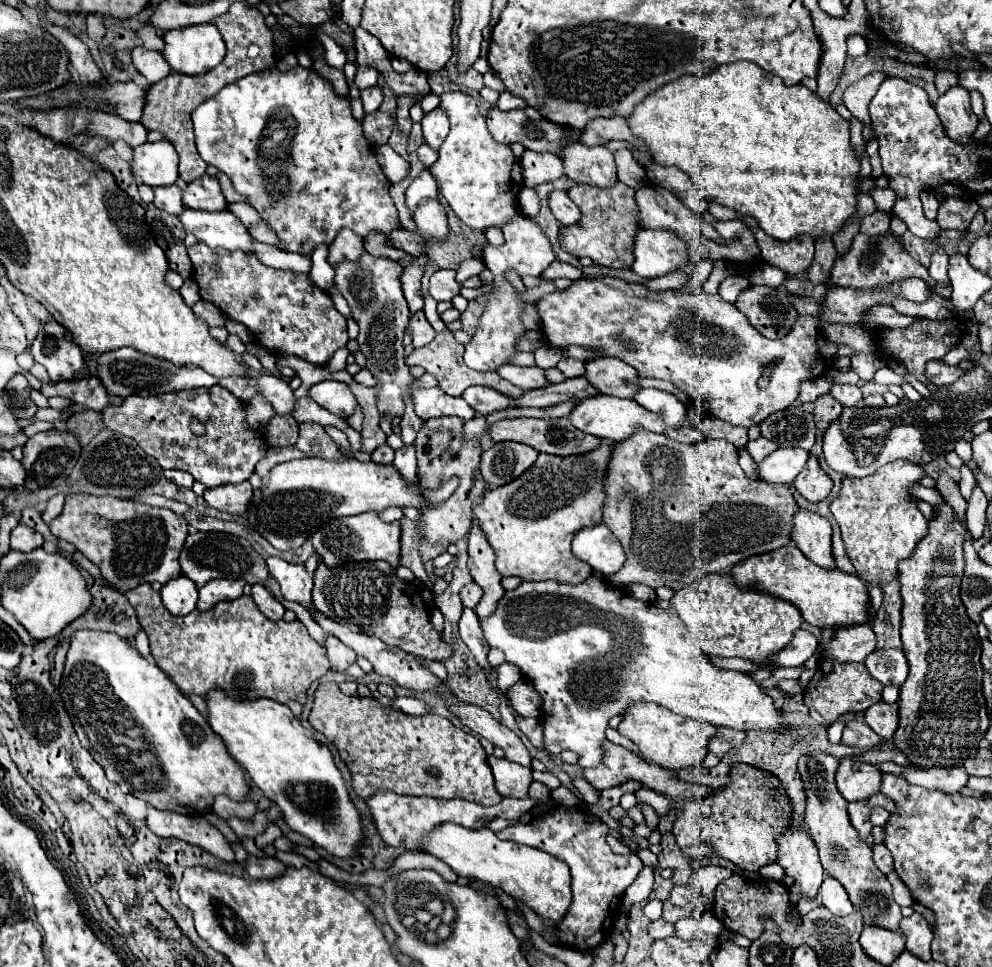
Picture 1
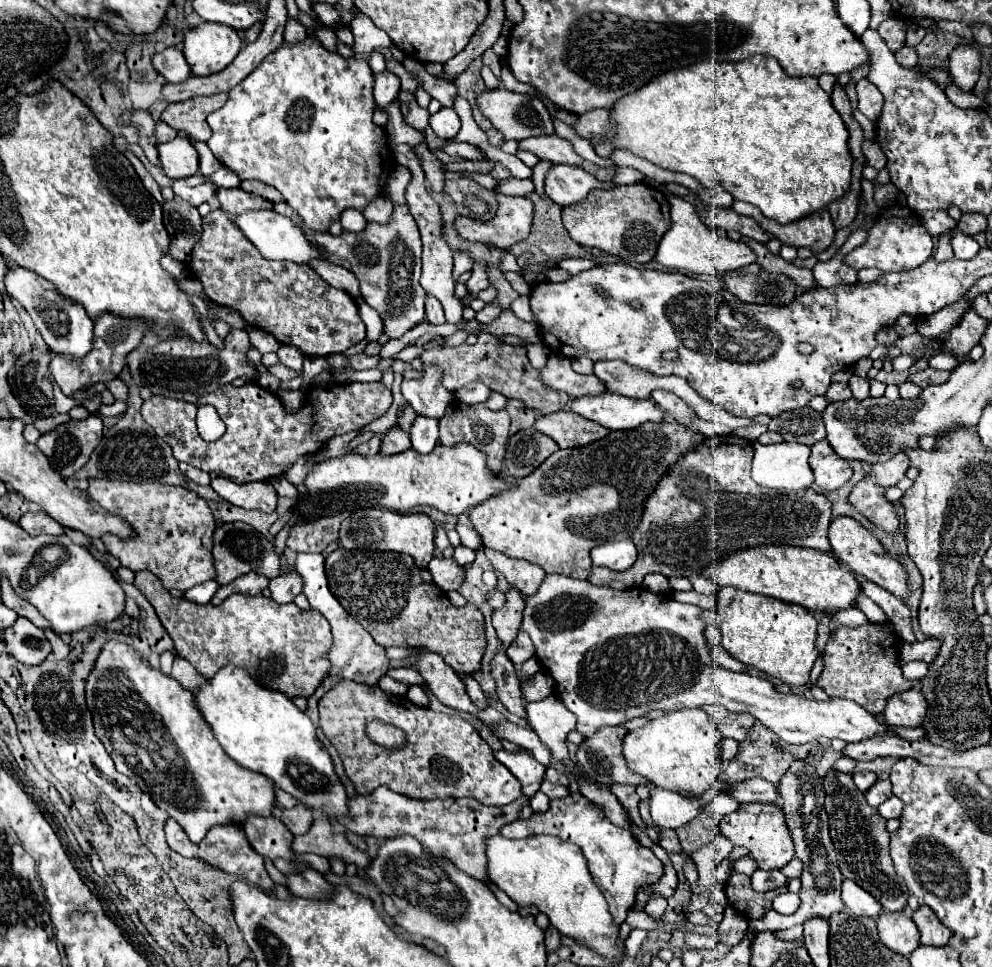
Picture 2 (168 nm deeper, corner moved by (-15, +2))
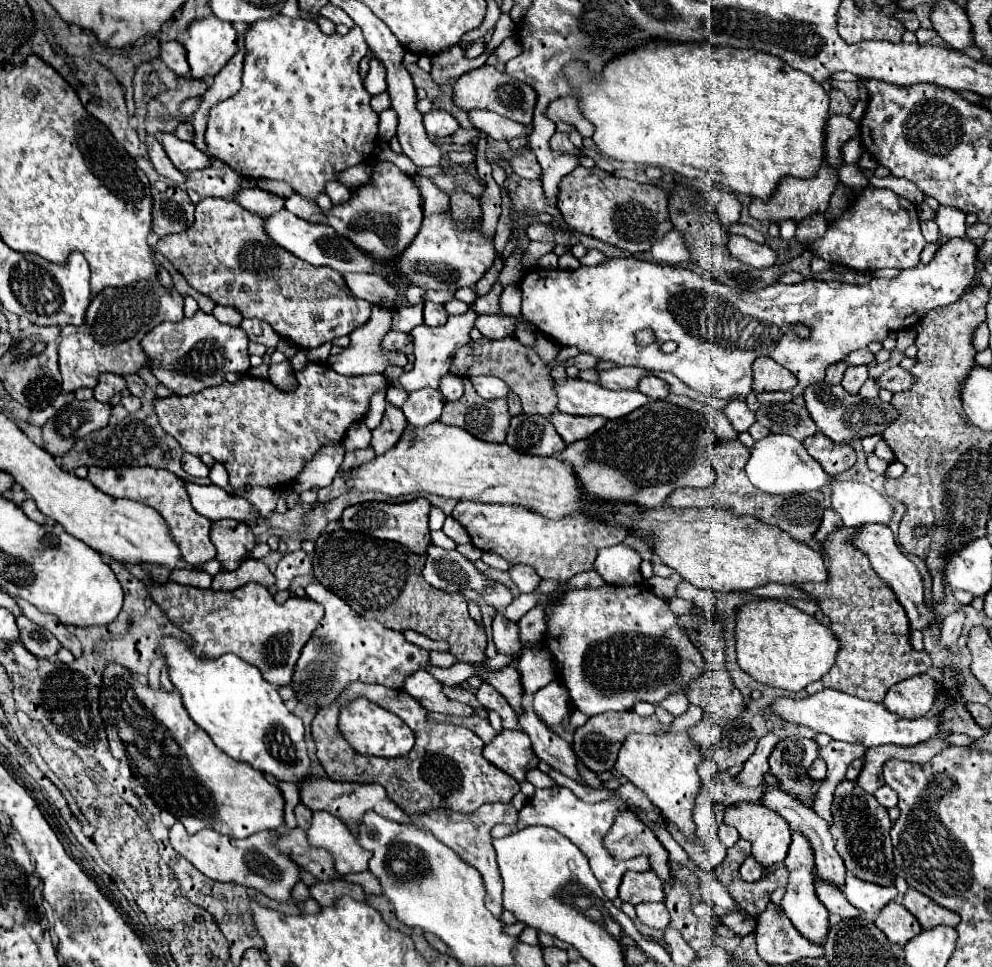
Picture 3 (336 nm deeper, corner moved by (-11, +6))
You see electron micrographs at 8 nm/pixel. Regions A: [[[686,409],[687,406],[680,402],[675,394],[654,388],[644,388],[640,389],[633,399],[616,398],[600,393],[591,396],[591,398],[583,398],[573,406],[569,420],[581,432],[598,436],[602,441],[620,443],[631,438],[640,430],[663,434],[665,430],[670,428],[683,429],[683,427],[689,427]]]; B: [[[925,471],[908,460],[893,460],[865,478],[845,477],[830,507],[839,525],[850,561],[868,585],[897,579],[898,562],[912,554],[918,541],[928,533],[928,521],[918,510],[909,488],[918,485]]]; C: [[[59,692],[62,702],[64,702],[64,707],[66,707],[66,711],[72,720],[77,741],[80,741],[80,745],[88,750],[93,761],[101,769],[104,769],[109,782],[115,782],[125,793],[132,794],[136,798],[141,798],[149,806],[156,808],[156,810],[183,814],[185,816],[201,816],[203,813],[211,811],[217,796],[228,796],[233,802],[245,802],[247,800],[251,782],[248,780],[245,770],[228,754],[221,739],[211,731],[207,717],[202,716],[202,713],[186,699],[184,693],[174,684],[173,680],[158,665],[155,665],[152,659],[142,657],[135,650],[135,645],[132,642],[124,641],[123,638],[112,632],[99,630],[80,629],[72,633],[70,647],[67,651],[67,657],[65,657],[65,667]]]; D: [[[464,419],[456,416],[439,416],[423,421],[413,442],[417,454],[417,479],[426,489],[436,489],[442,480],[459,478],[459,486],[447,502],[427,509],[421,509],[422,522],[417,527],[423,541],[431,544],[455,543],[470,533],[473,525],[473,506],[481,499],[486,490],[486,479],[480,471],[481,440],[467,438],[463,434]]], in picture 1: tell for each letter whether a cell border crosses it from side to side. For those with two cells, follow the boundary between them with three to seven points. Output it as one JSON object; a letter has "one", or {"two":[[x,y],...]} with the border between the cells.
{"A":{"two":[[633,400],[655,413],[669,428]]},"B":"one","C":"one","D":"one"}

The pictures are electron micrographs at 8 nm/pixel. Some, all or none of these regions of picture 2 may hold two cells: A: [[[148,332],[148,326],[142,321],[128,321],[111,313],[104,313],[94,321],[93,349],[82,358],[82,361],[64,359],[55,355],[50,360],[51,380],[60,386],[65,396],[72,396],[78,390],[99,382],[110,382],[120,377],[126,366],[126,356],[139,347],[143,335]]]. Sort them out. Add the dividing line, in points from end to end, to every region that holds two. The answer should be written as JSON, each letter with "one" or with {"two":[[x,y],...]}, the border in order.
{"A":"one"}

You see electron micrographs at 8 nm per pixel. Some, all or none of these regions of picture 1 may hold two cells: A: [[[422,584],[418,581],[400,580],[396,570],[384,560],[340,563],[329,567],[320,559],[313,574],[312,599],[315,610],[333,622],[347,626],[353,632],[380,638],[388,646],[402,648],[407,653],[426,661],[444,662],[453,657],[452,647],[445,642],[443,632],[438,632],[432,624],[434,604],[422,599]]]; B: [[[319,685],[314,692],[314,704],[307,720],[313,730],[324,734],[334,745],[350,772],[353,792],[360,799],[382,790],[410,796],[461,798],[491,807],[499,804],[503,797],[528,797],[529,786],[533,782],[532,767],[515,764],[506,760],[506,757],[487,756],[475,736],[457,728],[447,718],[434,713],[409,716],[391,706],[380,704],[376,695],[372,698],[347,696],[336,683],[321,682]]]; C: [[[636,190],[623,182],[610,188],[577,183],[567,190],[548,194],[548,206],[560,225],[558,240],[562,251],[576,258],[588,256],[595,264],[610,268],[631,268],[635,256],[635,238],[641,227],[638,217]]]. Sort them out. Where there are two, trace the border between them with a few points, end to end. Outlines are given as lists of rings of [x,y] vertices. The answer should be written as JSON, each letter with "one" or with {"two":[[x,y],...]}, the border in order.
{"A":"one","B":{"two":[[487,756],[486,760],[493,775],[495,789],[502,797]]},"C":{"two":[[567,191],[567,196],[579,209],[580,216],[569,225],[561,225]]}}

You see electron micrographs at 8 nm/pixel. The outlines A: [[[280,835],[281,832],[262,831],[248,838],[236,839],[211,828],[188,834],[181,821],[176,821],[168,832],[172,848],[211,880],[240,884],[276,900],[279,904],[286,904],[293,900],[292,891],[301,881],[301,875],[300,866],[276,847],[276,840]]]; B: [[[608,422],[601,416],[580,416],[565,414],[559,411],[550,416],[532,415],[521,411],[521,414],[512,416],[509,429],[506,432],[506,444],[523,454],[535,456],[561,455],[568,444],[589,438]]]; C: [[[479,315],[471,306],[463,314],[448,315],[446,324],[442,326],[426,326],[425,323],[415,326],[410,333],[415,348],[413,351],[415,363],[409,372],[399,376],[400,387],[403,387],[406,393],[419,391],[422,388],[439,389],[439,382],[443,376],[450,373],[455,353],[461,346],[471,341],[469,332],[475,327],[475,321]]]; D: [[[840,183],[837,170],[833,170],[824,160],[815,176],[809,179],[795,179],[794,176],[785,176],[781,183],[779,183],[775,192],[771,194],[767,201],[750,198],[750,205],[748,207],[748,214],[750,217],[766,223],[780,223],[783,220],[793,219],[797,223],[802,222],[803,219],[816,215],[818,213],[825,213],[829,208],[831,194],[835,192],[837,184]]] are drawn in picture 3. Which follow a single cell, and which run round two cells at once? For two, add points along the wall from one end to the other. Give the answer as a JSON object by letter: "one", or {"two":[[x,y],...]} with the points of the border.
{"A":"one","B":{"two":[[550,416],[549,419],[554,430],[567,444]]},"C":"one","D":"one"}

